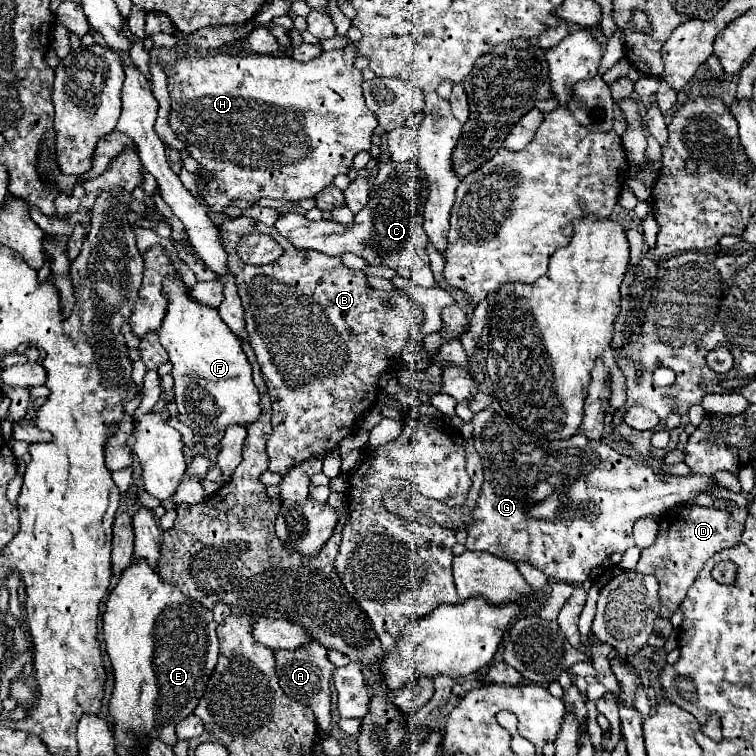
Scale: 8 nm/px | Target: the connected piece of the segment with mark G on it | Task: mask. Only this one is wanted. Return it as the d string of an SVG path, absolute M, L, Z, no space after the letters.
M492 398L488 408L476 412L470 424L474 426L474 446L484 466L484 484L478 504L470 510L466 550L486 550L514 564L528 562L546 576L570 584L582 584L602 576L612 566L612 554L614 564L618 564L622 554L634 546L632 526L636 520L660 516L696 494L708 492L712 484L740 492L740 482L732 474L716 474L716 478L700 478L700 474L658 476L644 460L624 456L606 442L590 440L584 434L576 434L570 440L546 440L538 434L528 434L508 418L496 398Z

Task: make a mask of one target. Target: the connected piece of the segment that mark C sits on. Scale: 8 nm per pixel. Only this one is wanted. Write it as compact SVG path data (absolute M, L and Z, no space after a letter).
M382 160L378 174L370 186L368 204L354 216L350 226L334 220L308 220L300 212L284 212L276 220L276 230L290 240L300 250L316 250L328 256L340 256L352 252L364 258L372 266L386 266L396 270L400 276L408 278L412 284L430 288L436 280L430 272L430 260L426 254L426 234L422 228L424 198L428 196L428 186L416 170L416 162L392 164Z

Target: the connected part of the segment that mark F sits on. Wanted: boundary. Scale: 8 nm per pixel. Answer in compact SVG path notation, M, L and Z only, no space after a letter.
M166 278L164 292L170 304L158 336L174 366L172 376L178 420L192 428L194 436L222 434L232 424L246 428L256 422L260 418L260 394L252 382L252 366L238 338L222 322L218 310L192 302L188 298L188 288L180 280Z

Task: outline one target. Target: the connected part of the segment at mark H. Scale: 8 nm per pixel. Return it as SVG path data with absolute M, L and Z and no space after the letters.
M348 44L342 50L334 52L322 52L318 58L310 62L298 62L288 56L260 56L260 54L214 54L206 58L182 58L176 64L166 68L168 74L168 90L172 98L172 112L170 112L170 126L176 130L178 138L186 142L188 152L192 158L196 158L204 172L214 174L216 180L208 180L208 188L204 192L204 202L214 210L222 212L232 200L246 200L256 202L258 198L282 198L282 200L300 200L300 198L314 198L316 192L320 192L324 186L330 186L336 174L346 174L352 158L362 152L370 150L370 138L374 128L378 126L376 116L366 108L364 96L362 96L362 72L354 66L354 58L358 56L358 50L354 44Z

